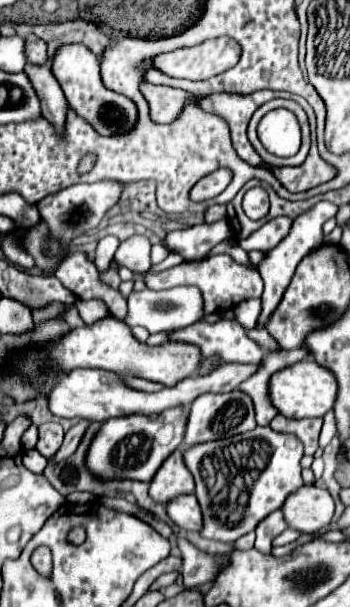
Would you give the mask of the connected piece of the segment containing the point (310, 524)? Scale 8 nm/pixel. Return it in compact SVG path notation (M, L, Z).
M302 485L296 495L290 495L282 505L288 527L302 533L314 533L326 527L334 515L334 499L328 491L316 485Z

